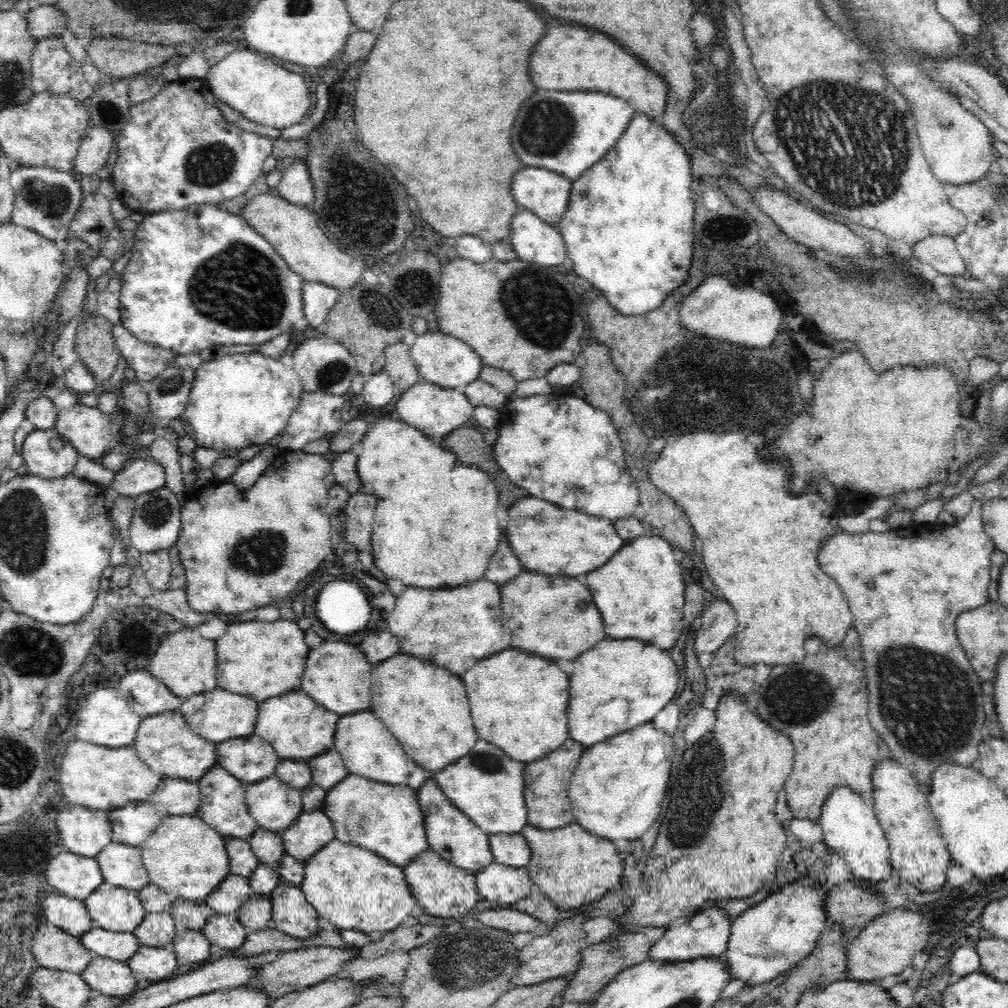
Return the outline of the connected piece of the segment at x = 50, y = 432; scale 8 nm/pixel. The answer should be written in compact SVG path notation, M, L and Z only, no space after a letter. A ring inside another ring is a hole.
M56 428L31 432L19 452L28 472L47 479L72 474L78 456L74 445Z

